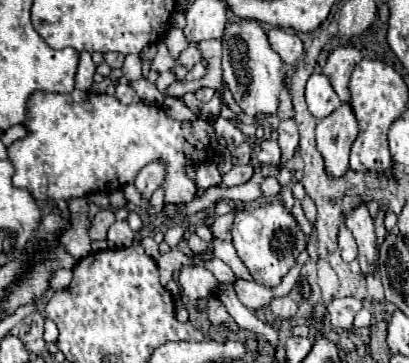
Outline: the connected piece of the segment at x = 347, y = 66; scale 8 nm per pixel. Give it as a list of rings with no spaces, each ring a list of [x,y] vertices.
[[[338,48],[328,56],[328,62],[324,66],[324,74],[330,78],[334,92],[338,98],[346,104],[350,104],[350,76],[356,64],[362,60],[362,54],[356,48]]]

